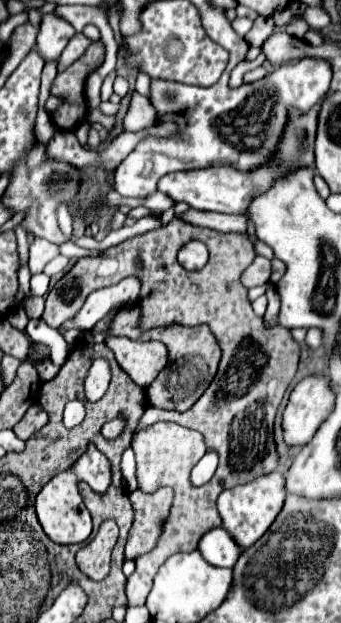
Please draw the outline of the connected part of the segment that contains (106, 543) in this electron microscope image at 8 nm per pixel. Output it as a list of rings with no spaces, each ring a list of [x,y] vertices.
[[[105,521],[95,539],[85,543],[77,551],[77,565],[79,569],[89,575],[91,579],[99,581],[109,571],[109,555],[113,551],[118,536],[118,527],[115,521]]]

